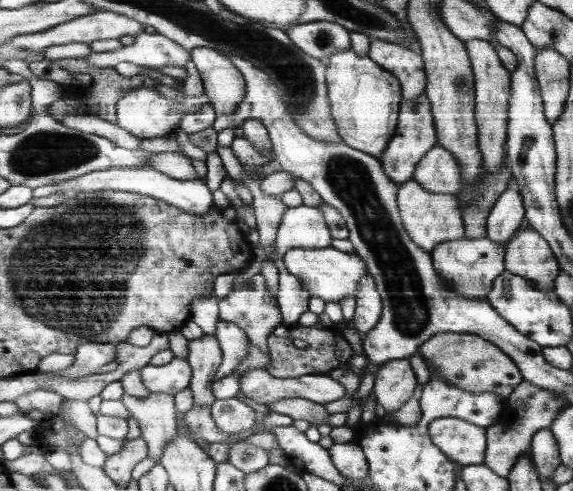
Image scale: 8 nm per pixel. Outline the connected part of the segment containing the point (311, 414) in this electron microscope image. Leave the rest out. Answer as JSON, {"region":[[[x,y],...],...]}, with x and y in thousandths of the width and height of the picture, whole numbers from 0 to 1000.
{"region":[[[503,811],[466,823],[466,829],[485,843],[501,843],[517,855],[536,855],[548,866],[572,864],[574,839],[565,825],[534,811]]]}

